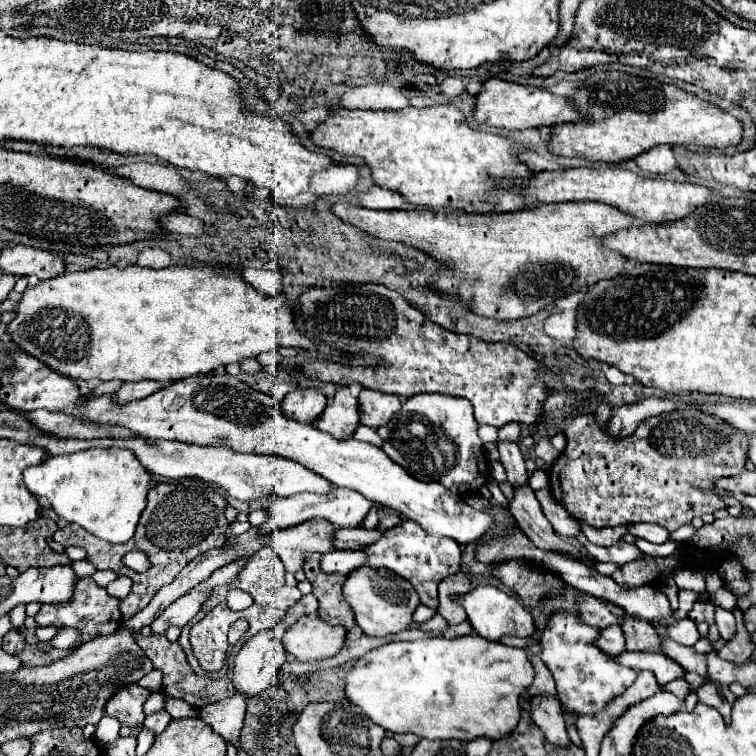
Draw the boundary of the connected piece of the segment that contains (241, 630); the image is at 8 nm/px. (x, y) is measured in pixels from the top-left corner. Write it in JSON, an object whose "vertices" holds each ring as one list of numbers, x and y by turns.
{"vertices":[[244,619,236,620,233,625,230,627,230,633,228,633,228,642,229,648,233,649,236,643,239,641,239,638,245,634,248,630,248,623]]}

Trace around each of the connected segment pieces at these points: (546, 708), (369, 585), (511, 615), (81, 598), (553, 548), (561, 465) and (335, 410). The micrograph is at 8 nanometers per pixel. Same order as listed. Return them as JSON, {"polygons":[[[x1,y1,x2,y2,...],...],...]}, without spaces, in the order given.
{"polygons":[[[531,696,529,698,533,722,543,730,545,738,555,746,567,746,569,736,565,730,565,714,555,696]],[[371,566,357,568,347,576,343,596,353,606,353,614,357,614,357,624,367,636,389,636,407,630,413,622,413,612,419,606,419,596,405,578,385,568,377,570]],[[475,586,471,592,465,594,455,594,453,602,463,606,467,612,467,620,473,626,473,630,487,640,499,642,503,636,519,636,519,638,529,638,535,632,535,624,527,608,513,596,505,594,497,586]],[[79,578,73,590,73,600,69,600,69,604,43,604,35,616,35,622,39,626,71,626,81,634,81,640,87,642,93,636,111,634,115,628,119,628,119,622,123,620,119,604,119,598,111,596,103,586,95,584,91,578]],[[521,484,521,486,513,488,513,498,509,500,509,512,517,520,519,528,527,534,527,538,539,550,571,556,575,560,581,560,587,568,595,570,593,562,585,554,581,554,575,546,565,542,559,534,555,534,555,530,551,528,549,520,543,516,539,500,535,498,535,492,531,490,531,486]],[[675,410,671,414,653,416,643,420,631,436,613,438,607,432,607,426,599,426,591,414,575,416,567,424,563,434,567,436,567,446,563,454,551,466,551,494,553,498,569,512,571,518,579,522,587,522,593,528,605,526,627,526,635,522,653,522,661,524,667,530,677,530,679,526,691,522,695,516,713,514,725,504,721,500,701,500,701,490,709,484,699,480,703,474,737,474,747,460,747,438,741,436,729,424,699,412,699,410]],[[339,388,337,394,329,400,321,418,317,420,317,428,329,432,335,438,351,438,357,426,359,402,355,396,351,396,349,388]]]}

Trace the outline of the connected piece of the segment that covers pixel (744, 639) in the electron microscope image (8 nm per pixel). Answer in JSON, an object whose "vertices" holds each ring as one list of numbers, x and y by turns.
{"vertices":[[733,608,733,614,737,618,737,628,739,630,737,630,735,638,729,644,725,644,721,650,717,650,717,656,723,658,723,660,731,660,731,662,745,662,751,656,755,644,749,640,749,632,743,626,743,614,741,614,741,610]]}

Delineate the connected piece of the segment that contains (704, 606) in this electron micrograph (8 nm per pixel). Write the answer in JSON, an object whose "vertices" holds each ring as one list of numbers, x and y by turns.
{"vertices":[[697,600,695,604,693,604,693,608,689,610,689,618,695,622,695,624,699,624,699,622,713,622,713,612,715,612,715,606,711,604,711,602,707,602,707,600]]}

